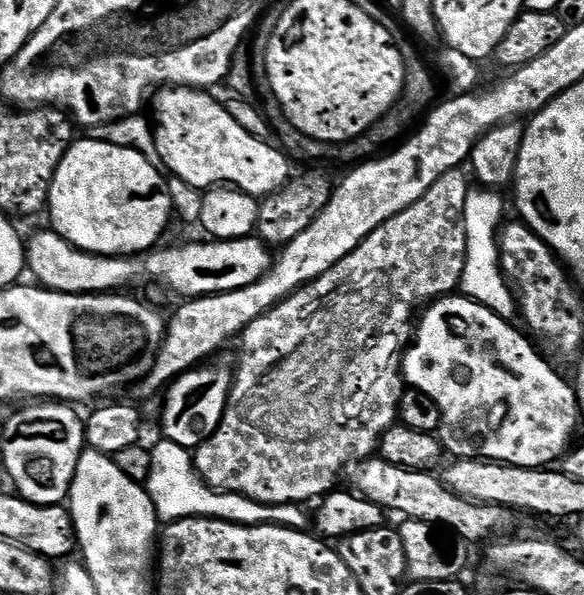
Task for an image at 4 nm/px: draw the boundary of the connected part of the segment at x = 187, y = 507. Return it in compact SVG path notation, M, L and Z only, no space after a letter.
M160 439L157 445L151 446L152 462L150 463L150 479L146 482L146 488L150 499L154 503L154 511L161 522L181 521L187 517L209 517L219 521L229 521L239 525L281 525L287 529L307 530L310 525L310 517L303 513L299 504L295 505L267 505L258 503L241 493L223 493L220 489L210 487L198 475L193 450L182 447L178 443L167 439Z

